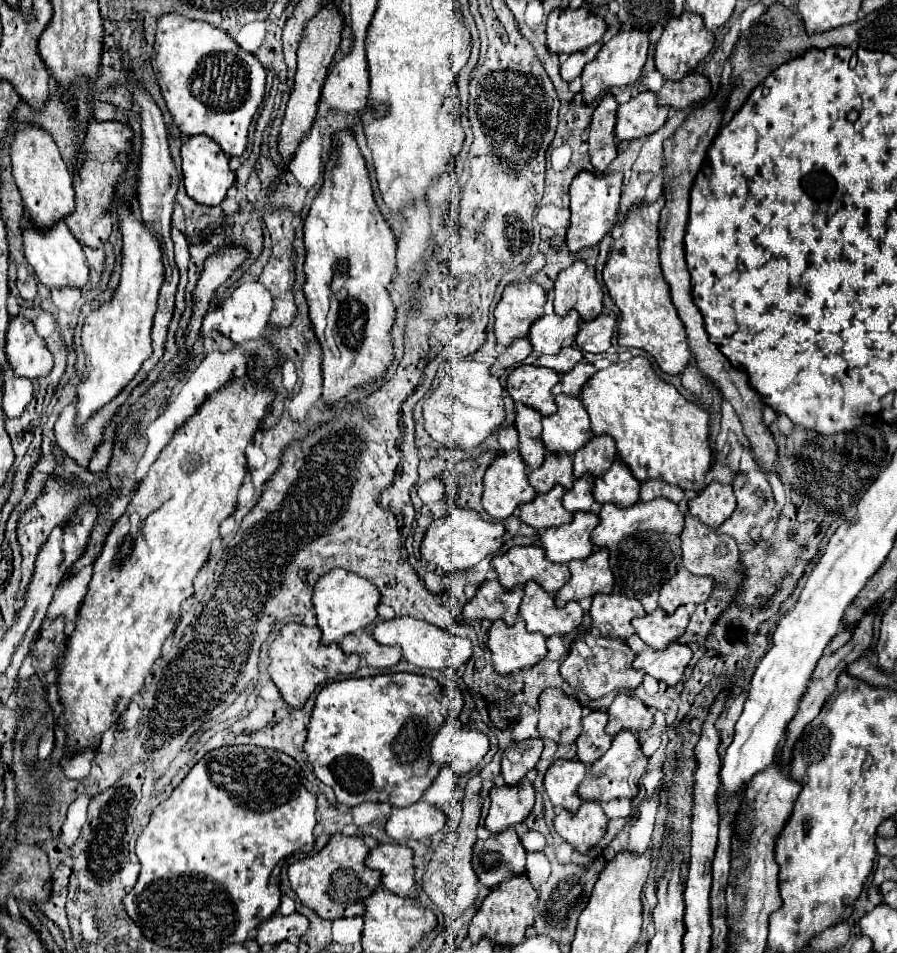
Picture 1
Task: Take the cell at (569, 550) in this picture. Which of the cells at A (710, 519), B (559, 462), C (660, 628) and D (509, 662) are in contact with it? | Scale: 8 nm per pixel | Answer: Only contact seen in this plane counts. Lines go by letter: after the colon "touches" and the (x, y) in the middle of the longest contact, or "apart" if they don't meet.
A: apart
B: apart
C: apart
D: apart

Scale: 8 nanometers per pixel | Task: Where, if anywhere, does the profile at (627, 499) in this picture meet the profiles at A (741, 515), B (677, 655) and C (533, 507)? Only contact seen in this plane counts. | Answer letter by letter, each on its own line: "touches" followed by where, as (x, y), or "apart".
A: apart
B: apart
C: apart

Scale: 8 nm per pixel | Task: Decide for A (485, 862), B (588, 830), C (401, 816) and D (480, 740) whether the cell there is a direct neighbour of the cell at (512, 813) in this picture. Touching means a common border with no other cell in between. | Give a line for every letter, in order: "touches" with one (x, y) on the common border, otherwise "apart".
A: touches (502, 830)
B: apart
C: apart
D: apart

